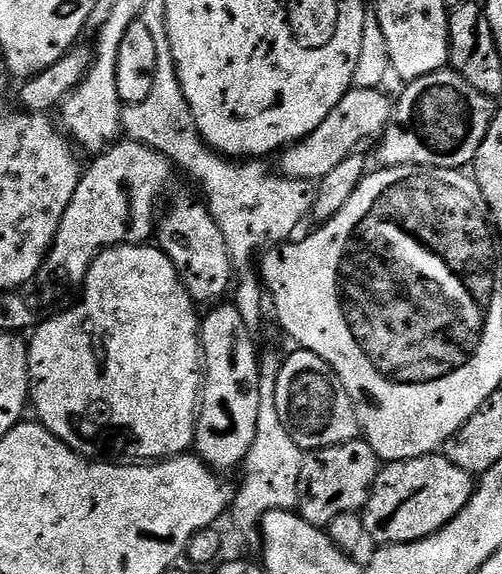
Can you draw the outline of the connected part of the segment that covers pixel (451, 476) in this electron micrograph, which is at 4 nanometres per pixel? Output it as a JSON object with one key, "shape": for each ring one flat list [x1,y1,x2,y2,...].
{"shape":[[440,452,407,458,404,462,387,463,377,474,372,495,362,511,366,532,370,532,380,546,422,540,454,520,472,499,473,489,473,475,450,464,450,460]]}

